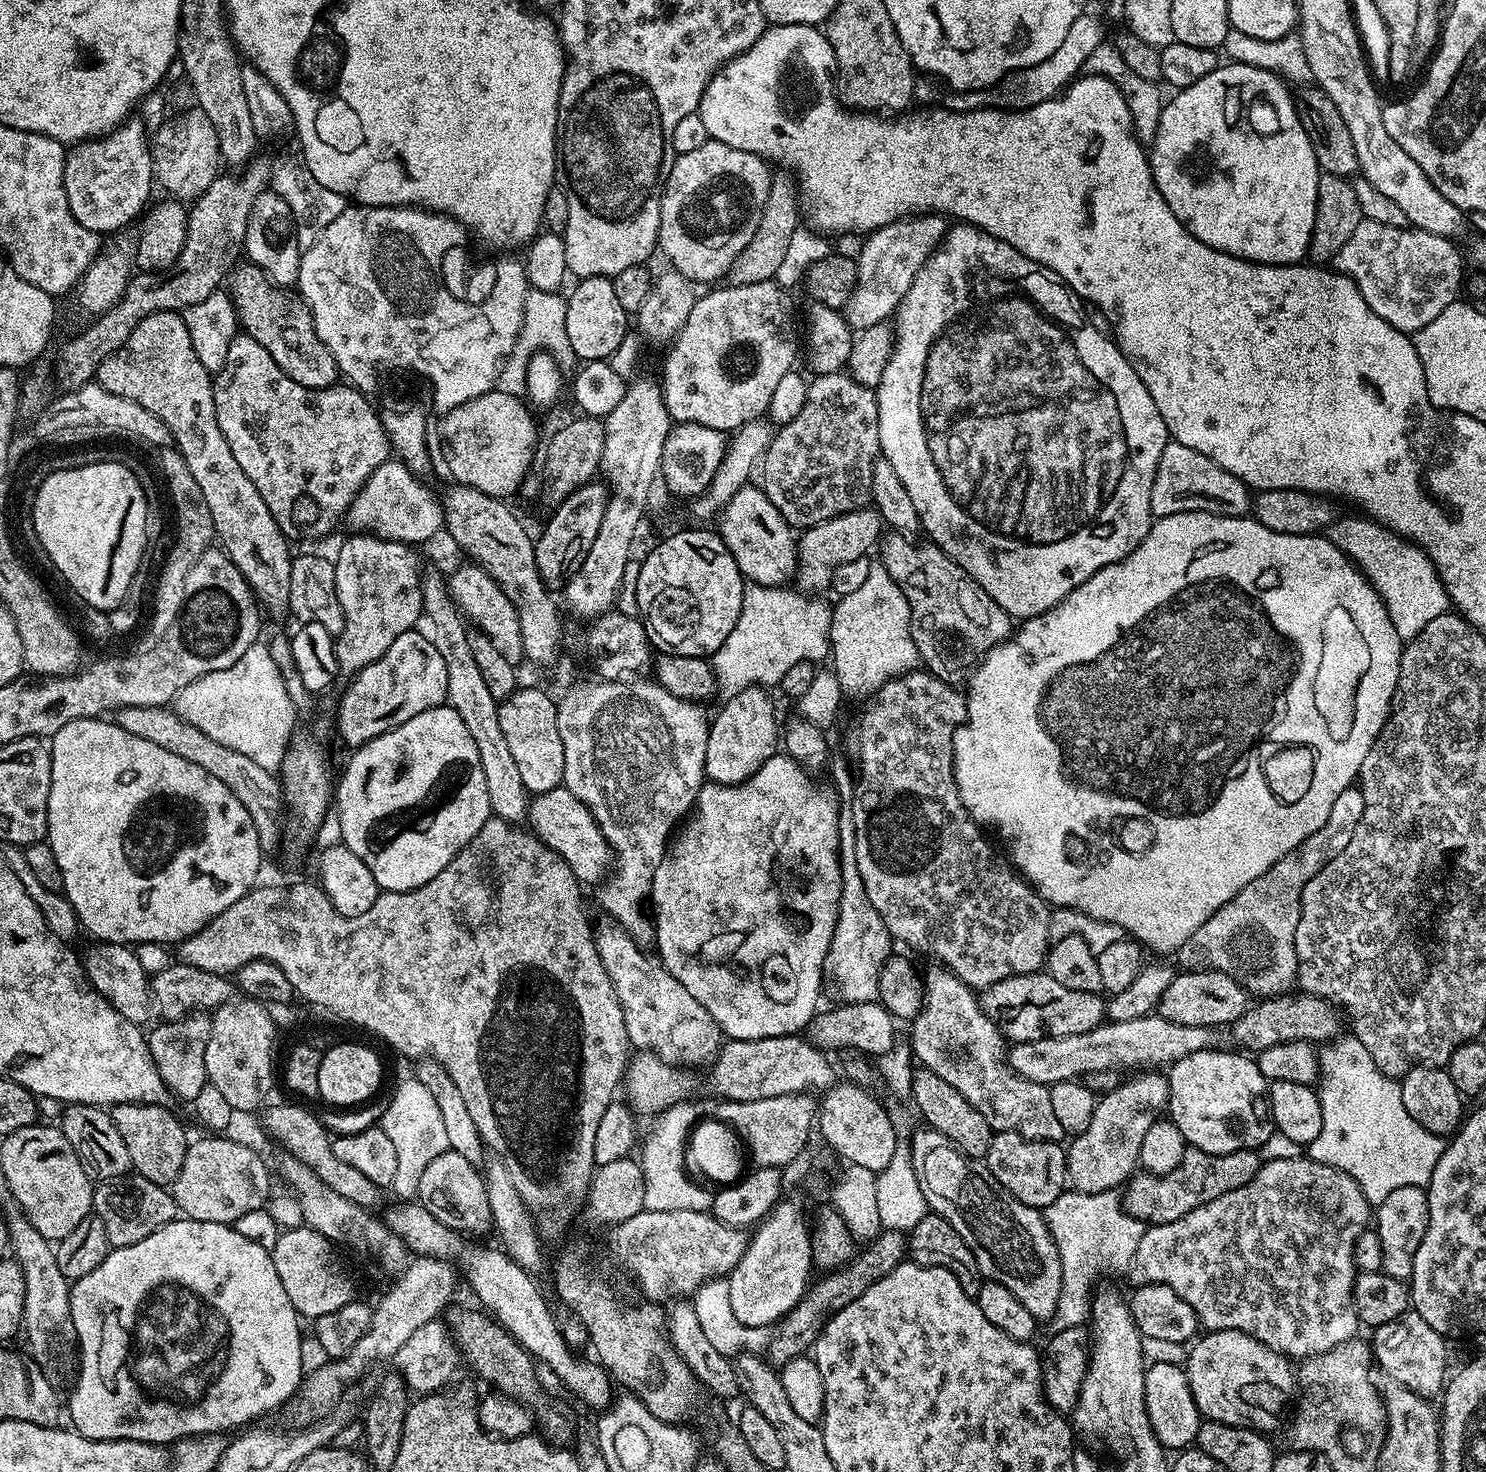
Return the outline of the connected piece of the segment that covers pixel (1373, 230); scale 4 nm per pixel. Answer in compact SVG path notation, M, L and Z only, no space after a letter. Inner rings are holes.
M1363 219L1346 238L1346 246L1338 250L1334 264L1355 282L1378 318L1400 332L1414 334L1434 322L1461 295L1466 271L1452 243L1449 237L1413 226L1382 226L1382 222Z

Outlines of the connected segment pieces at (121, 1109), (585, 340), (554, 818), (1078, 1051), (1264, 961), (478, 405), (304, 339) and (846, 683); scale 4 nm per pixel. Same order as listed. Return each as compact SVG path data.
M113 1104L110 1111L114 1126L118 1126L118 1134L122 1134L122 1142L126 1142L135 1175L162 1184L160 1170L164 1170L168 1178L176 1179L190 1143L189 1137L184 1137L184 1128L180 1125L179 1118L174 1113L167 1112L160 1104Z
M591 276L585 280L580 280L577 285L577 288L572 293L567 293L566 296L568 302L566 306L566 338L570 338L572 355L580 362L608 360L614 354L614 350L618 350L618 346L622 346L622 342L630 335L630 328L628 328L630 314L614 295L614 286L609 277Z
M563 786L541 792L531 797L528 805L527 819L532 822L532 829L548 848L562 857L566 866L576 875L581 885L599 885L609 873L608 862L612 856L608 850L610 842L602 834L598 822L590 810L570 790Z
M1159 1014L1129 1020L1113 1019L1086 1034L1045 1036L1042 1040L1013 1043L1008 1056L1006 1055L1006 1063L1015 1070L1016 1075L1051 1086L1092 1071L1121 1070L1120 1068L1138 1070L1146 1065L1160 1066L1156 1064L1171 1066L1190 1054L1211 1049L1215 1045L1212 1043L1216 1040L1216 1032L1217 1029L1212 1026L1203 1028L1179 1024Z
M1353 786L1342 790L1338 794L1338 802L1334 802L1334 810L1330 810L1330 818L1326 818L1326 826L1310 838L1306 838L1290 854L1283 856L1278 863L1270 866L1266 874L1262 874L1250 886L1246 886L1226 906L1221 908L1208 919L1191 940L1184 945L1183 955L1188 955L1187 967L1192 970L1203 970L1206 972L1221 972L1230 974L1235 980L1239 980L1245 986L1253 989L1261 988L1265 997L1271 998L1289 991L1291 984L1297 983L1296 978L1296 943L1294 934L1298 930L1298 918L1300 917L1300 903L1302 902L1302 890L1314 874L1318 874L1328 865L1354 838L1354 830L1364 813L1364 796L1360 793L1359 787Z
M501 388L445 413L440 430L448 448L448 466L454 480L496 499L504 500L518 492L531 471L538 442L532 415L531 407L517 393Z
M237 267L230 276L230 295L236 305L239 327L254 338L254 342L258 342L258 346L262 346L262 350L266 350L266 354L270 354L294 382L307 388L333 387L338 380L338 369L330 350L314 330L312 311L307 304L299 295L287 296L284 293L287 291L273 284L260 269L243 267Z
M873 566L870 574L866 574L866 582L854 590L854 594L846 594L835 601L836 612L830 616L830 661L836 673L841 689L849 696L871 694L888 680L901 676L903 672L911 672L921 663L920 651L914 635L914 617L908 605L906 594L898 582L883 568Z

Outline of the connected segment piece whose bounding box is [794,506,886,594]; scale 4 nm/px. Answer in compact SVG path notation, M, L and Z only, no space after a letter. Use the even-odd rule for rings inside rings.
M865 506L853 512L848 512L845 516L836 516L832 520L816 524L812 528L803 529L802 535L798 540L798 567L794 577L795 583L800 583L799 587L808 594L815 593L812 592L815 588L827 589L832 583L832 575L836 572L836 568L846 562L865 559L869 555L867 552L875 544L877 547L881 543L882 533L885 531L885 528L885 522L875 507Z

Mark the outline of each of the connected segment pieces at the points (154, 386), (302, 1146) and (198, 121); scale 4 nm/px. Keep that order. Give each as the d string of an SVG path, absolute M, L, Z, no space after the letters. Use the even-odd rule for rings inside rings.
M155 312L138 324L134 334L126 338L126 342L114 354L104 357L94 377L95 383L115 396L125 396L130 402L142 406L150 414L154 414L168 427L171 443L185 459L186 466L193 474L198 489L202 492L206 507L213 519L215 539L221 544L223 551L234 562L234 566L244 576L252 595L265 613L269 612L276 620L289 619L290 616L290 570L294 559L288 553L289 537L278 526L278 522L262 502L262 494L246 478L242 466L230 454L230 446L218 426L218 414L214 410L214 394L212 393L213 377L198 362L198 354L194 354L194 342L190 342L190 330L186 330L183 315L178 312Z
M276 1104L265 1114L264 1124L268 1127L269 1134L281 1144L279 1147L283 1151L289 1152L294 1158L298 1158L310 1170L314 1170L314 1174L318 1174L322 1183L330 1186L330 1190L334 1190L334 1194L363 1208L375 1209L375 1204L382 1196L382 1189L374 1182L370 1182L370 1178L366 1178L366 1174L354 1170L354 1166L340 1161L335 1156L330 1132L325 1128L316 1112L307 1112L306 1109L299 1108L296 1104Z
M199 105L191 107L176 124L159 127L157 136L152 140L155 179L159 187L161 184L169 191L169 195L182 202L194 202L205 193L216 181L222 168L216 129Z

